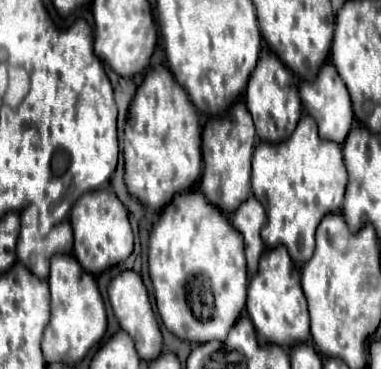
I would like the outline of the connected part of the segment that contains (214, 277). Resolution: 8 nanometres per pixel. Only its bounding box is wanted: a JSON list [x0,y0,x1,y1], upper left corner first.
[149,190,249,344]

